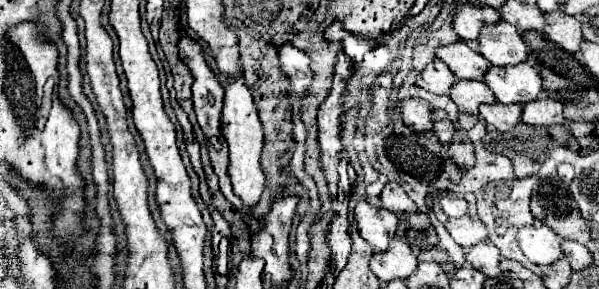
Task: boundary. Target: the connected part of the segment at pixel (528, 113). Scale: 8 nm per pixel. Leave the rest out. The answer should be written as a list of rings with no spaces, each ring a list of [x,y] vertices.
[[[542,98],[534,102],[526,102],[522,108],[522,122],[532,126],[552,126],[552,124],[564,124],[562,116],[562,104],[552,98]]]

